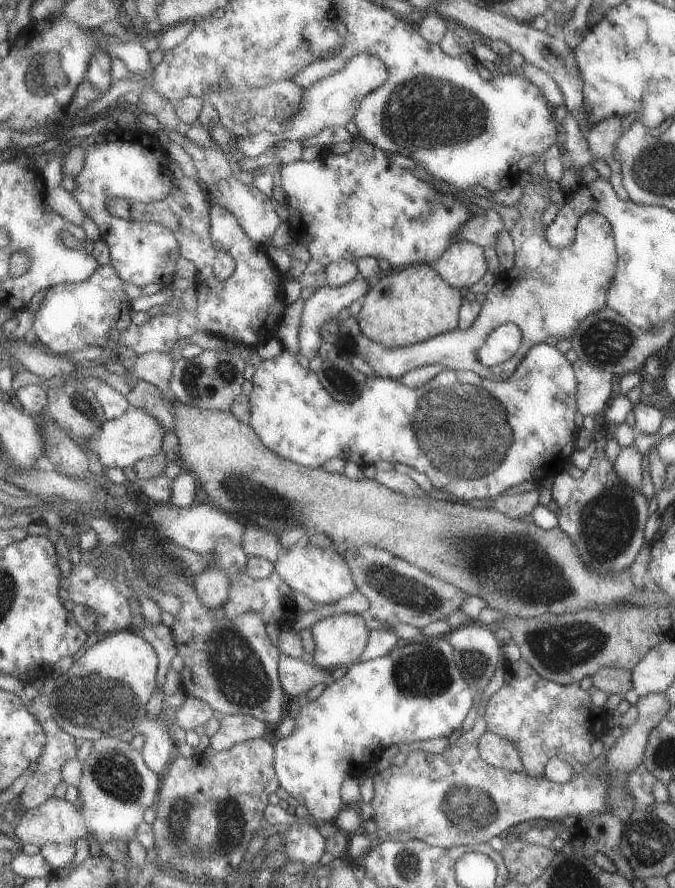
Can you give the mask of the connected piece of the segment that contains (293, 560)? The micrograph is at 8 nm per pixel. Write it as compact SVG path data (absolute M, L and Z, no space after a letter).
M303 542L293 546L287 552L283 551L276 564L276 576L281 576L285 584L293 588L296 595L303 594L311 598L315 604L333 604L343 598L351 598L357 589L353 572L346 562L346 558L332 546L328 548L313 548Z

